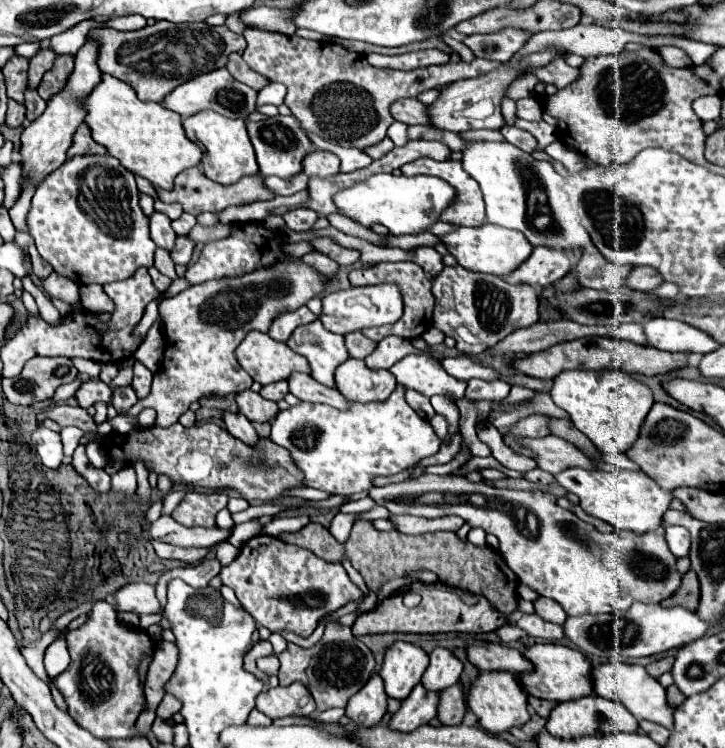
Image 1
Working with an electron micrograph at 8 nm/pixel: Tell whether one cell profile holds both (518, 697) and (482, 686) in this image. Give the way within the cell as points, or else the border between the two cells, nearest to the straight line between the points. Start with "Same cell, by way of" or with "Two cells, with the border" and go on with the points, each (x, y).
Same cell, by way of (501, 695)

